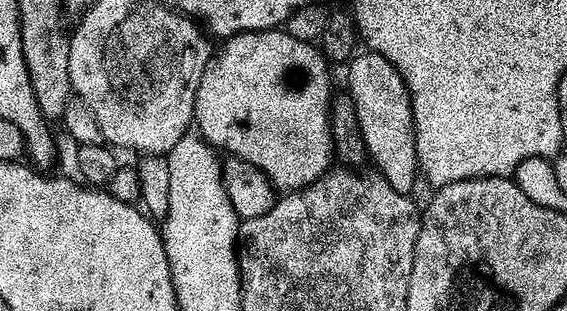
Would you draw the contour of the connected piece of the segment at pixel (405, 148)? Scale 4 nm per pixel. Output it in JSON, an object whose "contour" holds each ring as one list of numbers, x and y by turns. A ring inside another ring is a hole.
{"contour":[[370,50,361,52,352,55,346,65,346,87,354,101,357,124,364,138,366,153,375,162,378,173,384,176,393,190,410,195,420,173,411,92,400,72,388,59]]}

